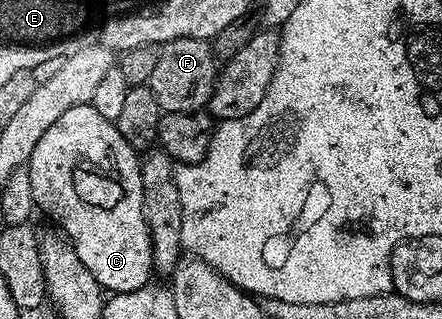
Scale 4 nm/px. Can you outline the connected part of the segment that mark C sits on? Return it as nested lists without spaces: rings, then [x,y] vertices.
[[[91,103],[74,105],[68,111],[62,111],[62,115],[58,115],[58,119],[54,119],[54,123],[50,123],[50,127],[46,127],[46,133],[42,135],[42,139],[38,139],[38,147],[34,147],[34,151],[26,164],[30,171],[30,187],[34,190],[36,209],[39,212],[44,212],[48,217],[53,217],[64,228],[62,230],[63,236],[74,247],[78,259],[82,259],[82,263],[88,268],[90,275],[94,275],[94,279],[100,285],[101,290],[107,291],[109,294],[143,289],[149,284],[148,276],[153,276],[154,273],[152,268],[152,241],[148,235],[148,224],[144,219],[144,188],[140,174],[141,164],[142,161],[137,150],[132,149],[130,143],[126,143],[126,139],[122,139],[115,121],[108,121],[102,115],[98,115],[98,111]]]

